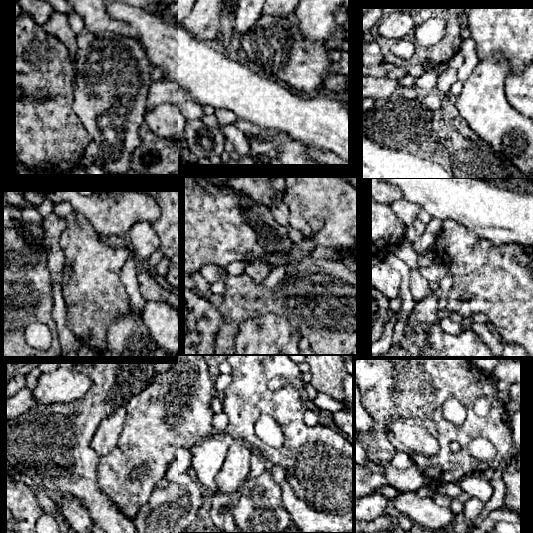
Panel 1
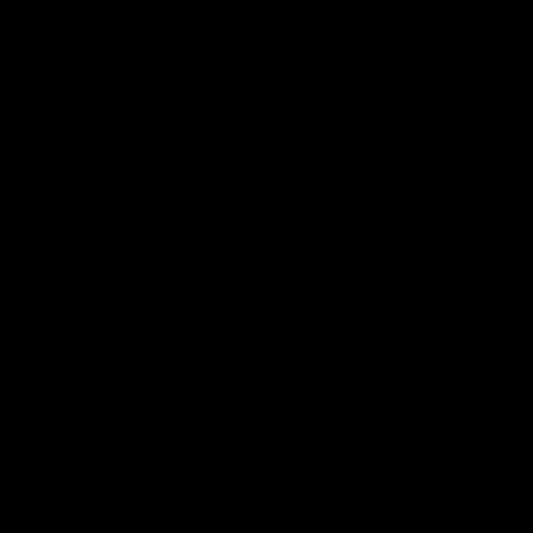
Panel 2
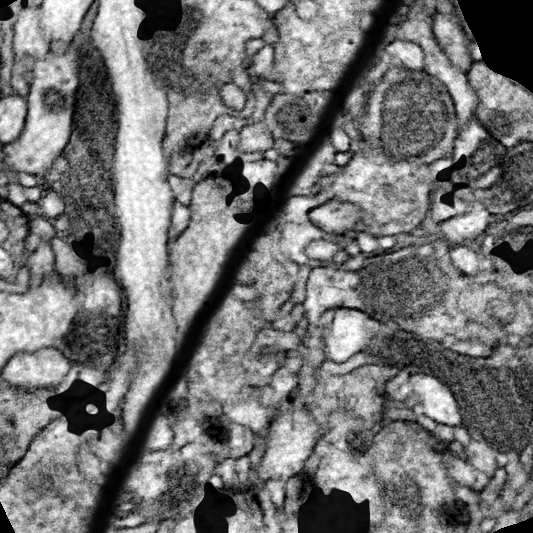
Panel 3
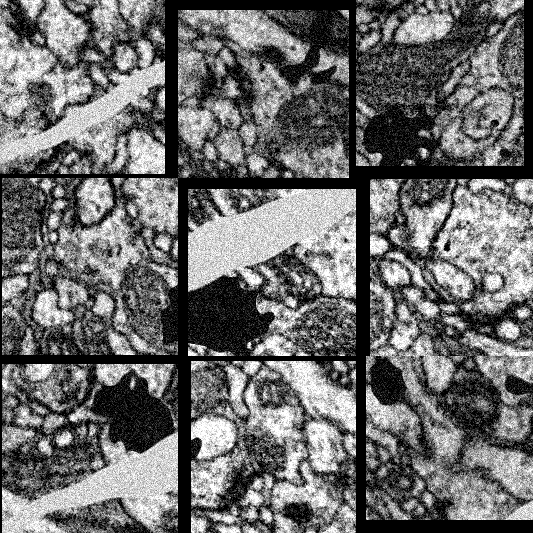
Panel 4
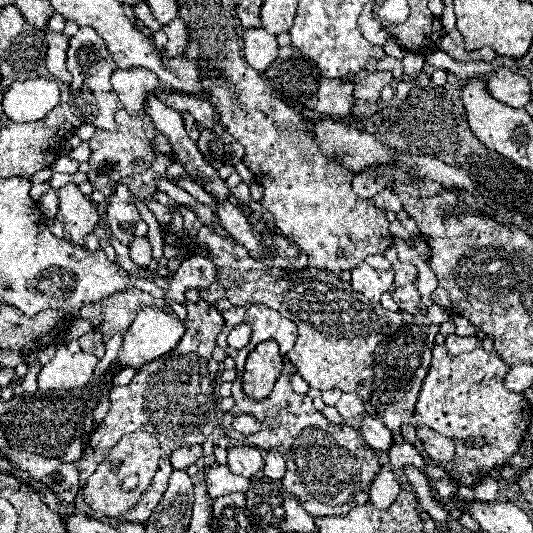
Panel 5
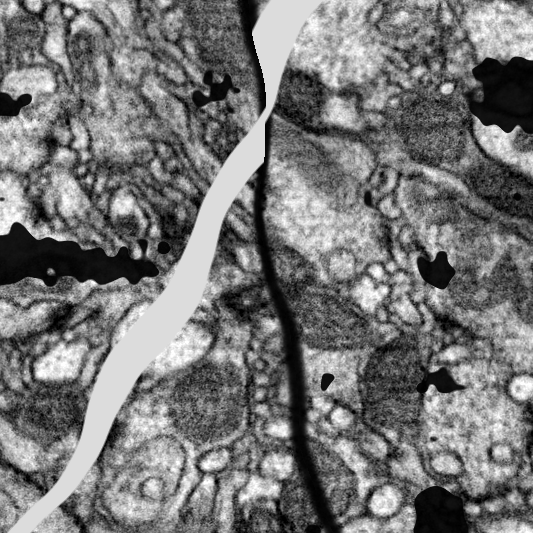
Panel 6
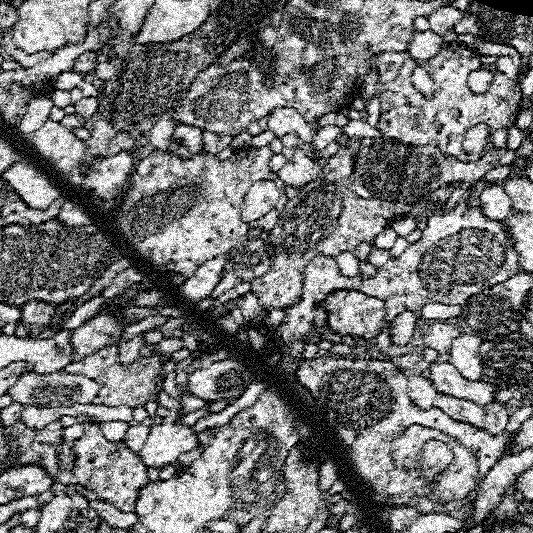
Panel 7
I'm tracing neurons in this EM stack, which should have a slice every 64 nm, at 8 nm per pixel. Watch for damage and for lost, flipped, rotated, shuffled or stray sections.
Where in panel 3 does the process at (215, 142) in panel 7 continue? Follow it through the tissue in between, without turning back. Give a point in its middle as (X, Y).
(183, 190)

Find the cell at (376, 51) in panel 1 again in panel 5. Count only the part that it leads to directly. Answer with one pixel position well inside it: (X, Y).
(386, 64)

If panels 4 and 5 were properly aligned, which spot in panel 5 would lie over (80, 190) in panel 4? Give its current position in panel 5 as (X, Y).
(253, 360)

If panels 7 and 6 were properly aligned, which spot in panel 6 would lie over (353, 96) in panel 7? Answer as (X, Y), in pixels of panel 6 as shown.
(456, 331)

